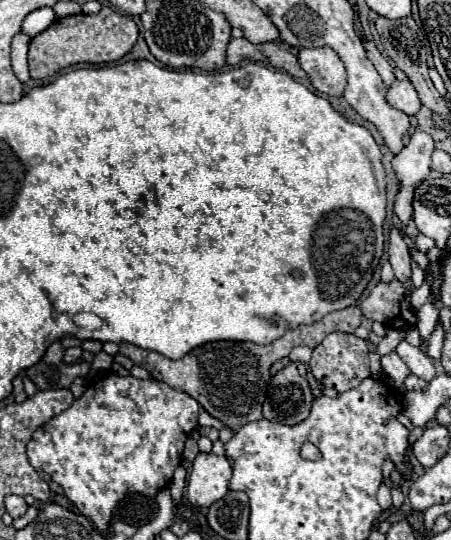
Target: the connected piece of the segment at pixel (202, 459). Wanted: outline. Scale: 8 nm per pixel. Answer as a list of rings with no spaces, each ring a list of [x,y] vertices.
[[[198,453],[188,475],[186,497],[194,507],[210,507],[228,493],[232,467],[226,457],[214,453]]]

